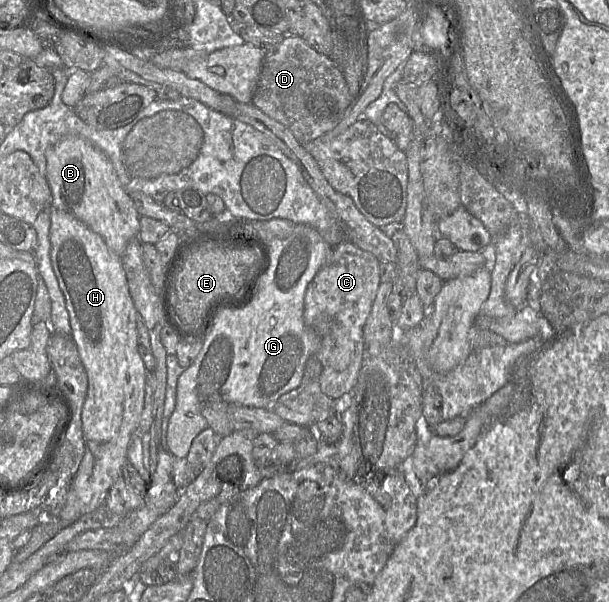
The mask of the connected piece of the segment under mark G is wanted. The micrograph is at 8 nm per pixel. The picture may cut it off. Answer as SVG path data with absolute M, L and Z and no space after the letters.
M306 224L298 225L287 238L270 242L269 269L261 278L251 303L241 309L222 309L216 315L213 328L199 355L178 379L176 405L167 429L167 444L173 455L186 458L194 438L209 427L202 415L207 404L227 402L267 408L277 402L281 395L301 384L305 365L321 344L319 335L304 321L304 297L310 282L328 261L331 250L332 246L322 238L318 230Z

